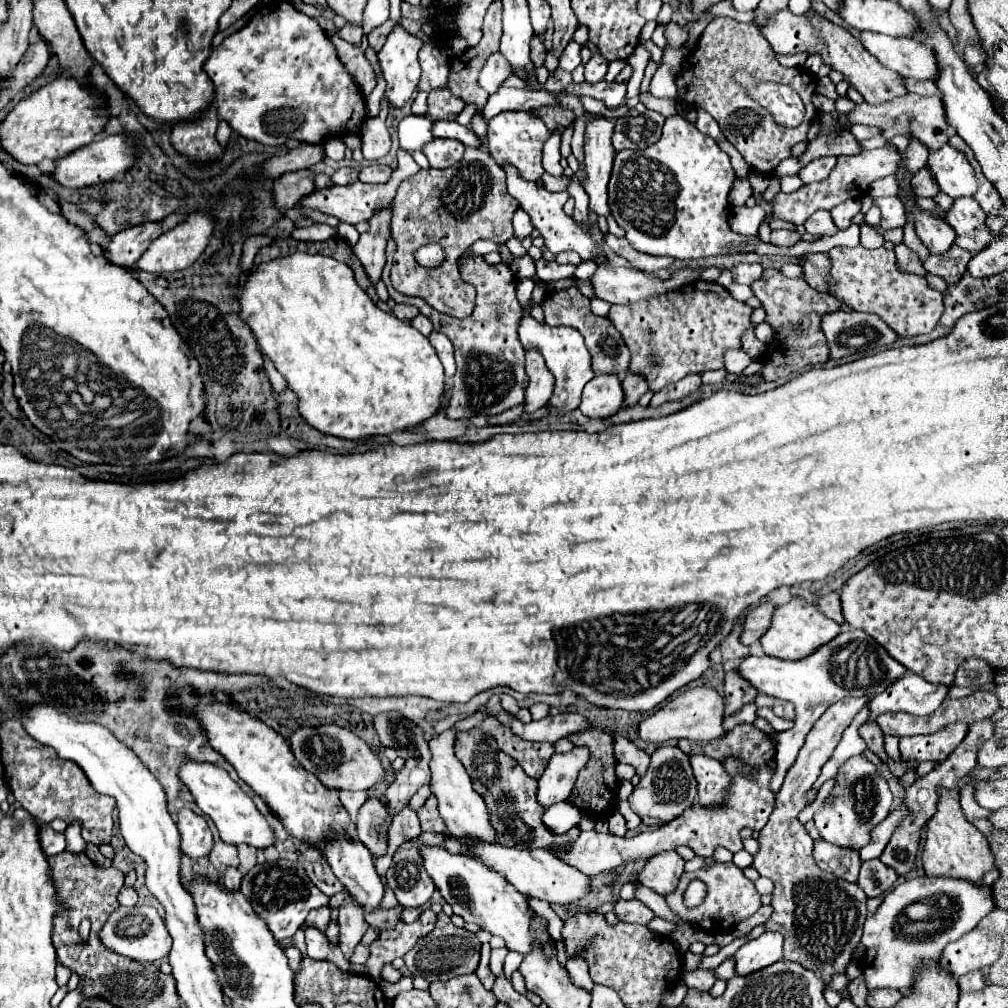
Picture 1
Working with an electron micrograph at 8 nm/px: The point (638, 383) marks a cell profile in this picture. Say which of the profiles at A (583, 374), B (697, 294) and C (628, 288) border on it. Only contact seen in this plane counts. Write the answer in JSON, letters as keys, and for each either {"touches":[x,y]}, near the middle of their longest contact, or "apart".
{"A":"apart","B":{"touches":[643,376]},"C":"apart"}

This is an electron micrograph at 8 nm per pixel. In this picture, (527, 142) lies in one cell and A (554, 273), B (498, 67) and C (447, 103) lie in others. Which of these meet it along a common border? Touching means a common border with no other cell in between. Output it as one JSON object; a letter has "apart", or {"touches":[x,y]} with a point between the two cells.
{"A":"apart","B":"apart","C":"apart"}

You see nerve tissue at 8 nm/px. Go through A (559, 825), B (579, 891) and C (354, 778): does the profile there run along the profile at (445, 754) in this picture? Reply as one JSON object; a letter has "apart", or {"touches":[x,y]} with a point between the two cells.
{"A":"apart","B":{"touches":[471,839]},"C":"apart"}

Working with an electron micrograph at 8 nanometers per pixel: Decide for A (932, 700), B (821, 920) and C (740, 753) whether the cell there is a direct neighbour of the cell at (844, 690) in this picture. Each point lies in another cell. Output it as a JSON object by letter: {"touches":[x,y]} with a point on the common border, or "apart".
{"A":{"touches":[889,685]},"B":{"touches":[809,731]},"C":{"touches":[774,750]}}

